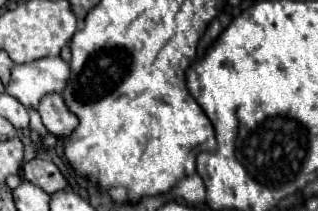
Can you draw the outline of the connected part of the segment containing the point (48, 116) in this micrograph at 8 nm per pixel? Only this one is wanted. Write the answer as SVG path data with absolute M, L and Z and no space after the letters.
M45 94L37 106L45 128L55 134L55 136L63 136L63 134L71 134L71 130L75 130L77 126L77 118L75 114L71 114L63 102L63 98L59 94Z

